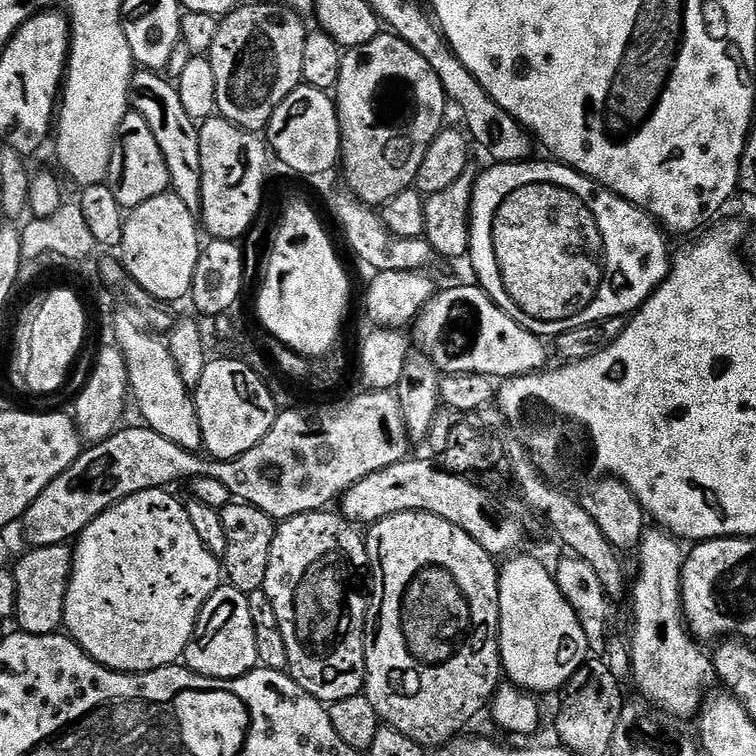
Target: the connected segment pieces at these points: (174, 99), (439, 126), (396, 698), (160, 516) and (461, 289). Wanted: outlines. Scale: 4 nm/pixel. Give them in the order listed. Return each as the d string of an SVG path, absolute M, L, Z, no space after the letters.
M147 70L133 71L132 79L128 82L128 103L131 111L142 114L150 130L152 141L160 151L168 171L171 191L196 214L200 210L200 130L197 121L186 114L186 106L182 106L175 83L162 77Z
M381 34L362 46L354 46L344 52L342 68L338 70L338 82L334 89L336 113L340 123L340 164L344 168L344 180L348 183L347 191L361 204L369 206L383 206L393 200L398 194L409 191L416 183L418 166L422 166L422 158L426 158L426 150L430 150L430 142L434 142L436 135L445 127L444 104L446 105L445 92L438 74L431 69L429 62L422 54L405 42L402 37L395 34Z
M406 511L402 514L390 514L371 525L366 532L368 546L368 567L370 569L370 595L367 597L368 610L364 618L364 675L363 695L368 697L370 706L379 714L381 721L387 727L406 734L412 740L417 740L421 746L443 746L449 740L455 740L465 731L464 728L480 711L489 707L490 701L502 684L502 665L500 662L500 642L498 632L500 626L500 569L497 561L466 530L458 530L446 518L438 518L429 512Z
M164 488L146 489L144 492L134 493L133 496L117 501L79 532L74 540L76 549L73 547L70 552L63 631L91 660L97 660L99 664L111 668L113 672L152 672L155 668L175 665L183 657L186 646L194 634L194 626L198 622L202 606L210 598L210 594L214 594L214 590L222 584L221 561L214 554L210 554L206 546L202 546L202 538L198 538L198 530L194 530L194 522L190 522L187 507L183 503L180 505L170 492Z
M469 282L469 284L460 284L457 288L444 288L441 290L433 291L430 299L426 302L425 306L416 315L416 319L410 328L410 340L416 348L421 357L427 358L430 363L438 369L438 371L444 376L461 376L462 374L486 374L487 376L495 376L497 378L511 378L514 376L529 376L531 372L538 372L549 367L548 364L548 352L550 356L550 348L548 348L541 337L535 336L530 330L526 330L518 322L514 322L514 318L510 318L510 314L506 314L501 310L496 303L494 303L483 288L477 286L475 283Z

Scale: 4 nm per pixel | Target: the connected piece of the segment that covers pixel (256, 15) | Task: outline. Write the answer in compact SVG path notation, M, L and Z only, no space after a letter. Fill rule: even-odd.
M275 2L268 4L244 4L232 9L220 20L218 32L206 53L214 70L216 110L231 124L245 128L247 132L263 133L267 129L274 110L302 83L302 46L306 46L309 29L297 13L280 8Z

